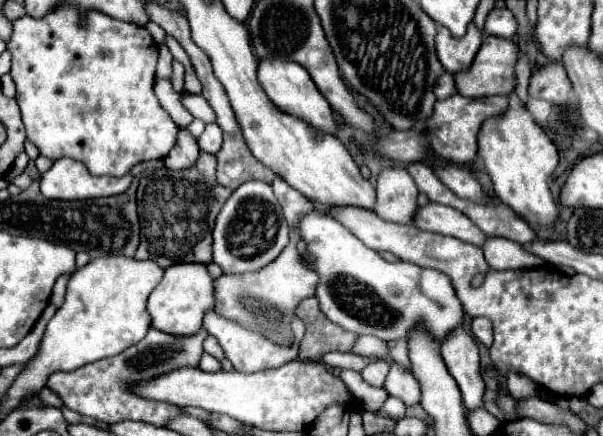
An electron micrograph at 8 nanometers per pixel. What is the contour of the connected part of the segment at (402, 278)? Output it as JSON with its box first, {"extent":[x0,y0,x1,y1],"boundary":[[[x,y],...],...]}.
{"extent":[301,211,463,341],"boundary":[[[319,211],[303,215],[301,237],[307,241],[309,255],[315,257],[315,271],[319,273],[315,295],[319,305],[333,323],[347,327],[347,331],[375,335],[383,341],[397,341],[407,339],[415,323],[425,323],[427,331],[437,341],[443,341],[463,321],[461,301],[445,273],[405,261],[387,263],[377,251],[351,235],[347,227]]]}

